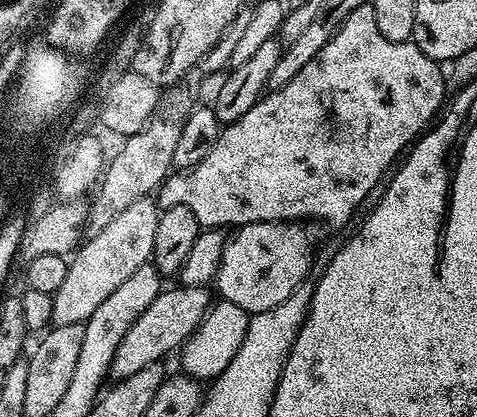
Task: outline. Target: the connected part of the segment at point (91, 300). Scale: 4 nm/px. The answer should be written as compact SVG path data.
M152 196L139 199L131 203L127 211L115 215L99 235L88 238L72 254L67 279L63 279L59 291L52 294L53 325L88 321L95 307L99 307L111 291L116 291L133 272L139 271L139 267L150 264L158 214L157 202Z

